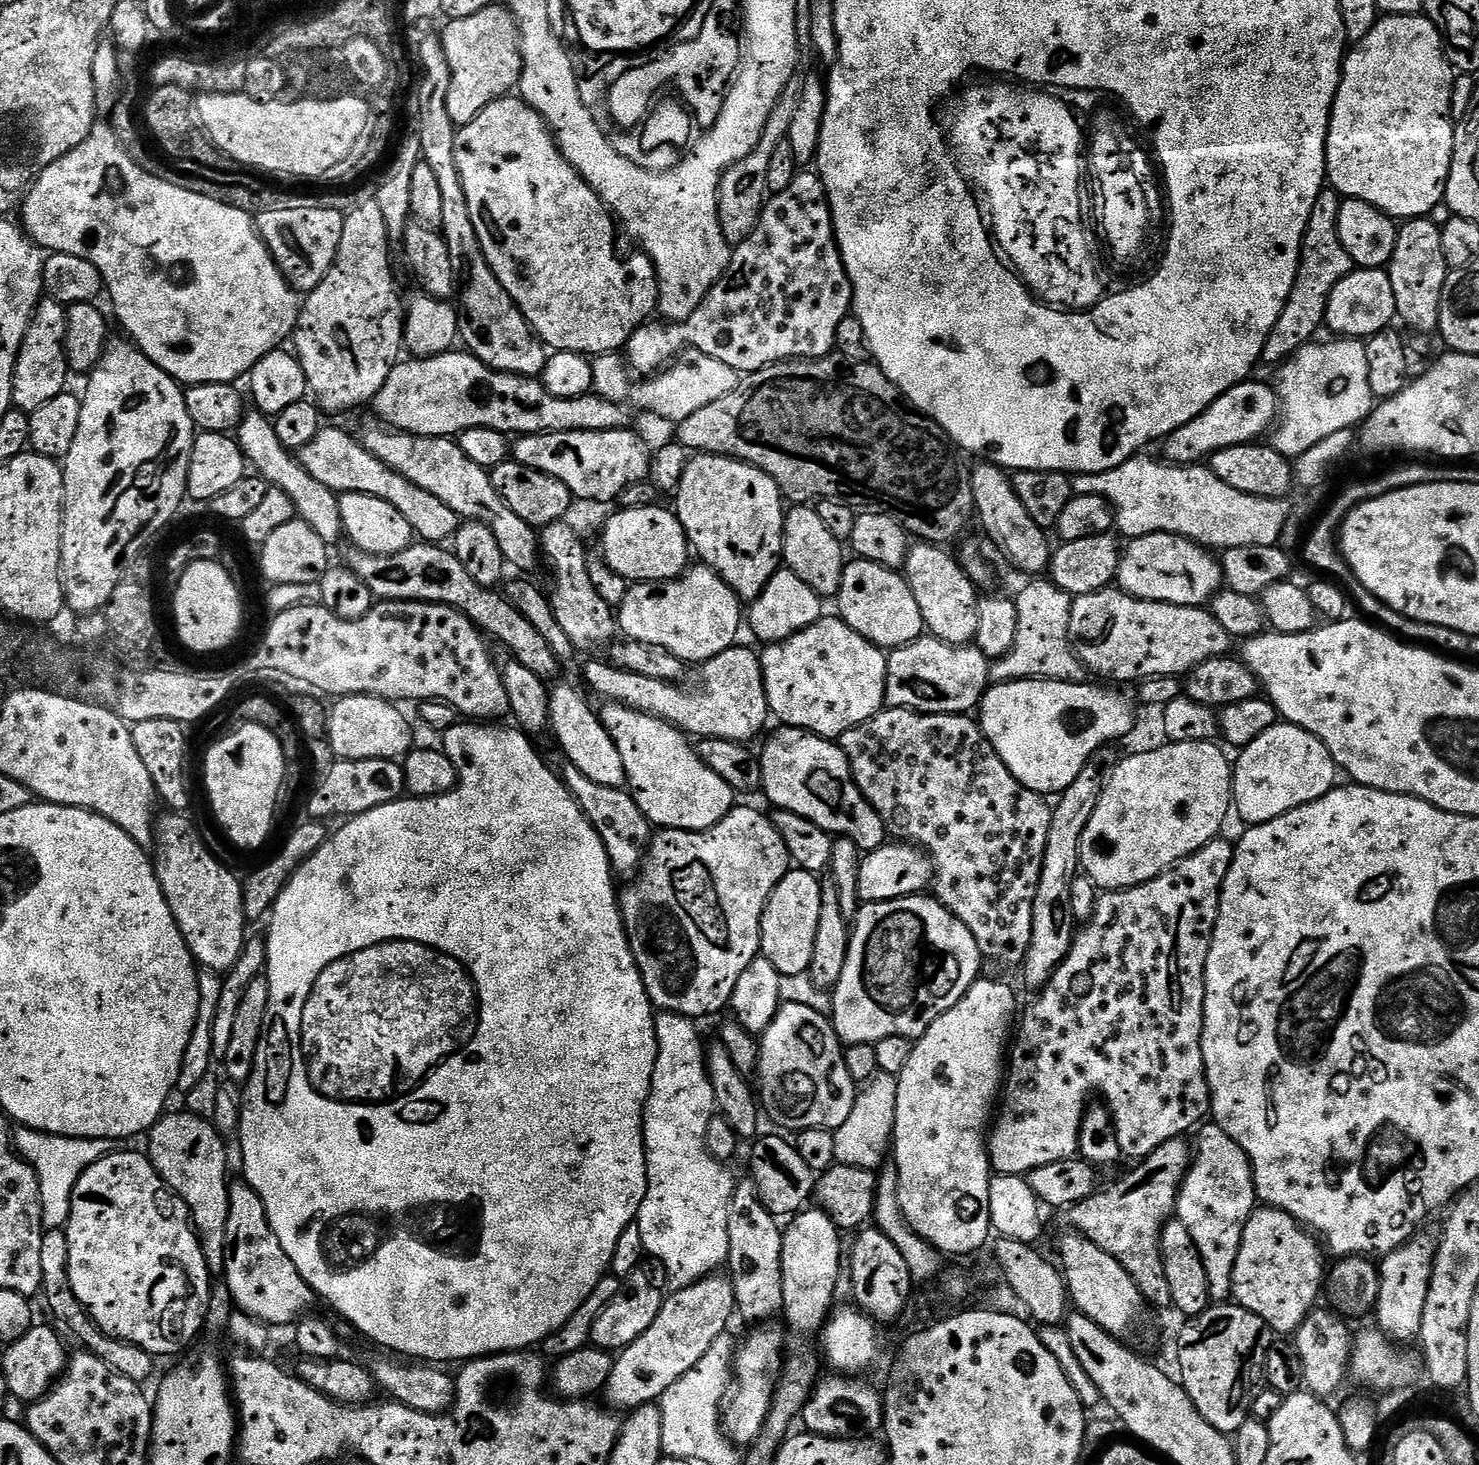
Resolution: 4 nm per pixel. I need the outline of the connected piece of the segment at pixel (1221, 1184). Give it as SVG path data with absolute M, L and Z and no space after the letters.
M1208 1122L1199 1132L1200 1137L1197 1138L1196 1144L1194 1140L1194 1155L1191 1157L1190 1167L1185 1171L1180 1194L1176 1198L1175 1215L1182 1222L1182 1226L1190 1230L1190 1238L1194 1238L1194 1246L1202 1258L1209 1297L1213 1301L1224 1302L1232 1296L1232 1275L1244 1227L1258 1204L1256 1183L1252 1181L1252 1164L1247 1154L1242 1150L1242 1146L1238 1146L1238 1142L1234 1142L1234 1138L1230 1138L1230 1134L1226 1134L1226 1130L1222 1130L1214 1122Z

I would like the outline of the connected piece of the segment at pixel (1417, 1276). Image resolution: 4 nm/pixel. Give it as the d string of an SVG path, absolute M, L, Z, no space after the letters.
M1417 1235L1411 1238L1400 1248L1394 1248L1379 1261L1380 1289L1374 1309L1375 1327L1379 1328L1392 1342L1398 1340L1415 1341L1420 1335L1422 1326L1422 1310L1425 1306L1426 1290L1430 1274L1432 1273L1432 1260L1436 1256L1437 1241L1428 1236Z

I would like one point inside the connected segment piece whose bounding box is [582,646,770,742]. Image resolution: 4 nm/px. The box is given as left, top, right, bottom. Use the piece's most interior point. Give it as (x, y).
(727, 700)

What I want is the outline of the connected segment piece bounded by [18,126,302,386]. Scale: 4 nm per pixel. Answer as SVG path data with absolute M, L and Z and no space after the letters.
M93 127L91 134L81 144L74 146L62 158L43 168L40 175L32 181L28 191L23 193L18 213L20 212L19 219L28 239L49 253L74 254L74 258L86 258L86 262L93 264L100 277L104 279L106 296L112 299L116 320L128 335L125 337L144 352L146 358L150 358L150 362L154 362L166 374L173 376L181 385L191 386L210 382L232 384L239 376L240 379L247 377L254 365L267 352L273 351L279 345L276 344L279 340L284 340L287 336L289 339L293 335L296 317L302 307L296 289L280 273L270 250L262 242L256 230L253 213L223 199L215 200L206 194L194 194L194 190L186 190L183 183L162 182L162 178L150 174L142 165L134 163L128 157L127 150L122 147L114 132L112 136L110 129L100 127Z

